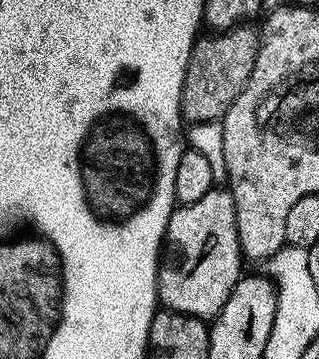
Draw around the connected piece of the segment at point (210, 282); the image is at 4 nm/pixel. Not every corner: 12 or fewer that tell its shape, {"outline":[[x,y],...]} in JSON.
{"outline":[[230,188],[179,205],[159,299],[214,319],[244,272]]}

